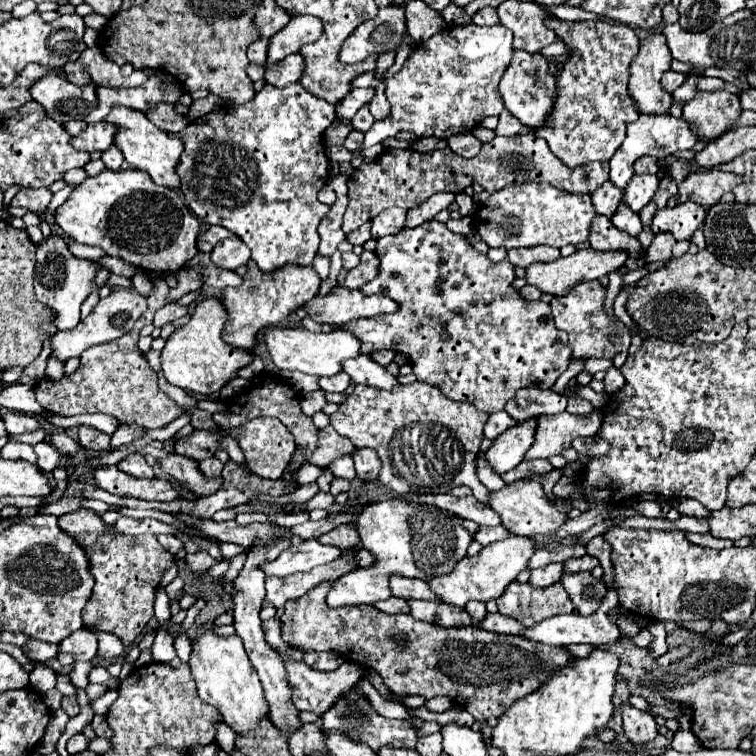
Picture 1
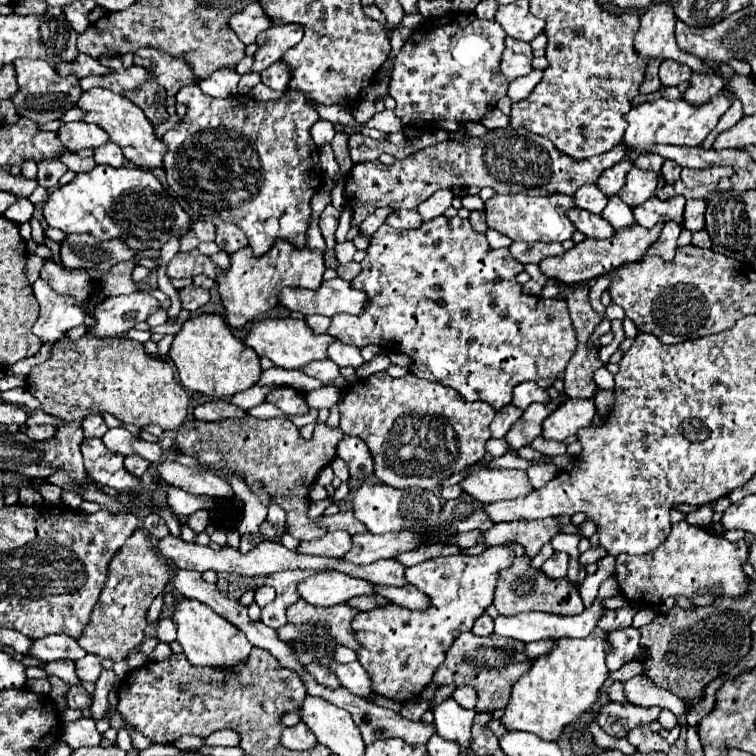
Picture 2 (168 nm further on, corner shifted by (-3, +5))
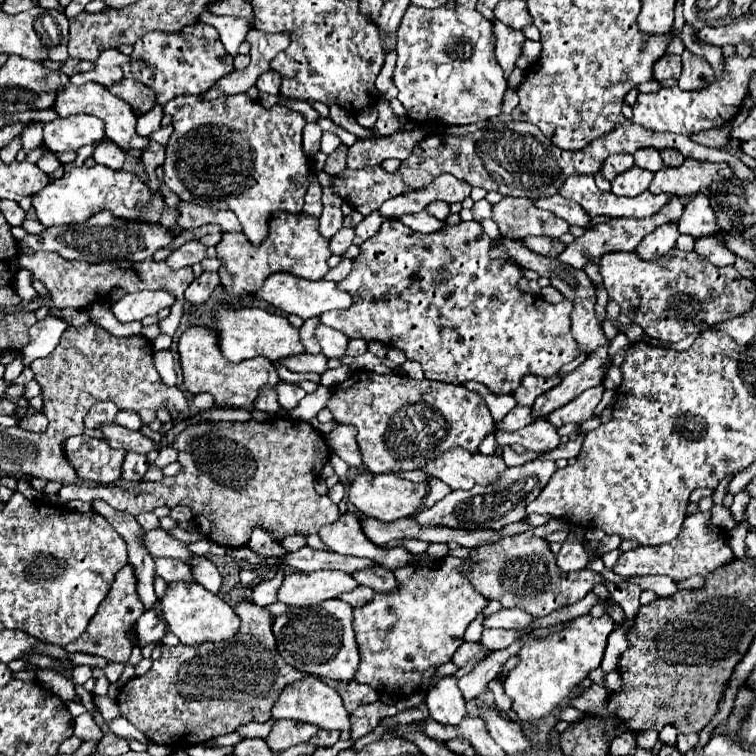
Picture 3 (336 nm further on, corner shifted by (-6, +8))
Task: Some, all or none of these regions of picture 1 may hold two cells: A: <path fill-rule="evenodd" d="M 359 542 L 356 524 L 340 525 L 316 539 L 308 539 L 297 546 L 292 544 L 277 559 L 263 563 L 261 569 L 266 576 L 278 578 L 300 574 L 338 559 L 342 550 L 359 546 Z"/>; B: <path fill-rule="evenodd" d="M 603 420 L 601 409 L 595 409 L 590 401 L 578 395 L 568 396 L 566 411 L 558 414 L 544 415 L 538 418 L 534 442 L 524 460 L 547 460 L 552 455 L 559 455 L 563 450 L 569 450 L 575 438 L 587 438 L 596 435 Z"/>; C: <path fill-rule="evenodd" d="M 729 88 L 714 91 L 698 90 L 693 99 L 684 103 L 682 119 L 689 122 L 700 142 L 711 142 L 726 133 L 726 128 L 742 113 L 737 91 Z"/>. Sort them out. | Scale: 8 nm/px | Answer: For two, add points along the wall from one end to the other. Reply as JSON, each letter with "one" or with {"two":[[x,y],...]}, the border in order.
{"A":{"two":[[316,539],[322,544],[333,544],[342,549]]},"B":{"two":[[593,407],[584,416],[570,413],[566,409]]},"C":"one"}

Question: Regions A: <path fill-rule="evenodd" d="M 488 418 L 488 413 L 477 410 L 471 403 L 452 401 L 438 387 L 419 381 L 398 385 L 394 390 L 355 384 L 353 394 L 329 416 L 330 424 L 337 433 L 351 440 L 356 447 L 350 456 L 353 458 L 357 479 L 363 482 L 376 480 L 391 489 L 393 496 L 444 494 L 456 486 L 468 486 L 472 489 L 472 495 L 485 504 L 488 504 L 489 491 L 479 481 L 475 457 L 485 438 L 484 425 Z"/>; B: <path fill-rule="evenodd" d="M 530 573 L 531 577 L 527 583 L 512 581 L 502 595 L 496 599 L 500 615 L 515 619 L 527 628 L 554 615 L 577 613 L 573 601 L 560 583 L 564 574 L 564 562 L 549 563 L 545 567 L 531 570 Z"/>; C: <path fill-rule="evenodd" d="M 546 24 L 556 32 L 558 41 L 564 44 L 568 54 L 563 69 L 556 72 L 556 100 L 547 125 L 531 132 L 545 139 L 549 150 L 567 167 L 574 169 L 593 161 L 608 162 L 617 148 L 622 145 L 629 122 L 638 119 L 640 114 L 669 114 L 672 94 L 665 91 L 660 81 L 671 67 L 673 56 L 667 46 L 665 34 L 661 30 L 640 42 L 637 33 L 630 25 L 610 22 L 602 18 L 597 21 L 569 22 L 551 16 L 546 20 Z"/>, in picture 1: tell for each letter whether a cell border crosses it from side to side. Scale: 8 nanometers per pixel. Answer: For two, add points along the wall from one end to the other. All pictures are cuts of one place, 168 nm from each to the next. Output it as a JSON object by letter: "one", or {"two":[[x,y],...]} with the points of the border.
{"A":{"two":[[356,448],[370,447],[378,456],[381,466],[378,471],[377,480]]},"B":{"two":[[528,582],[535,586],[543,587],[557,581],[559,582]]},"C":{"two":[[640,42],[638,51],[628,67],[627,84],[628,93],[640,113]]}}

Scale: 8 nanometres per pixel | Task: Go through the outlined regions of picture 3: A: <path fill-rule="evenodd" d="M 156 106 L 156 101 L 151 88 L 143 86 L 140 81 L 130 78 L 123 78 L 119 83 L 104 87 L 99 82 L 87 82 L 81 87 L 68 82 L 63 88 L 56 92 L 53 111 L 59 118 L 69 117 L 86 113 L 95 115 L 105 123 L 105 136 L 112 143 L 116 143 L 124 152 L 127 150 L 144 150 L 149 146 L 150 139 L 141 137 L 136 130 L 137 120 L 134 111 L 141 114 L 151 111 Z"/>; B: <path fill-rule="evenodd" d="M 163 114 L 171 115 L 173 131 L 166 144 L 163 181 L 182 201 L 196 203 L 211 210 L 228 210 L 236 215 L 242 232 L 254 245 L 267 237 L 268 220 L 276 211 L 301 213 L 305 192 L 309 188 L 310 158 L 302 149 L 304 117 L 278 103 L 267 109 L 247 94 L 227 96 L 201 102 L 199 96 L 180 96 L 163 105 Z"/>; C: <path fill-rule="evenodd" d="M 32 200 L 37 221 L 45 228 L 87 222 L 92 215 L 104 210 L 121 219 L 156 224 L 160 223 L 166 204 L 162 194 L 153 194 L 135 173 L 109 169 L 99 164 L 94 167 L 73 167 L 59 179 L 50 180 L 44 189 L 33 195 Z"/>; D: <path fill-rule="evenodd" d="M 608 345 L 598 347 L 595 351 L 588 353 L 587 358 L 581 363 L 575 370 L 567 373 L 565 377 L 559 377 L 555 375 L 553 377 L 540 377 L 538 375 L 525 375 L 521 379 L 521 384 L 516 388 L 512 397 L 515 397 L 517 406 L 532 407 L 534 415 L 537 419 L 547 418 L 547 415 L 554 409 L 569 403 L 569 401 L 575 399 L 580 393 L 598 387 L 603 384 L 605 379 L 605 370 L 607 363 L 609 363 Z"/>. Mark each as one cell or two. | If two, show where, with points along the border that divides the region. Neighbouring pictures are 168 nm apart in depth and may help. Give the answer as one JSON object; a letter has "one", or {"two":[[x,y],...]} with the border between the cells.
{"A":{"two":[[106,88],[118,98],[124,100],[134,110]]},"B":"one","C":"one","D":{"two":[[561,380],[543,392],[533,402],[532,406]]}}

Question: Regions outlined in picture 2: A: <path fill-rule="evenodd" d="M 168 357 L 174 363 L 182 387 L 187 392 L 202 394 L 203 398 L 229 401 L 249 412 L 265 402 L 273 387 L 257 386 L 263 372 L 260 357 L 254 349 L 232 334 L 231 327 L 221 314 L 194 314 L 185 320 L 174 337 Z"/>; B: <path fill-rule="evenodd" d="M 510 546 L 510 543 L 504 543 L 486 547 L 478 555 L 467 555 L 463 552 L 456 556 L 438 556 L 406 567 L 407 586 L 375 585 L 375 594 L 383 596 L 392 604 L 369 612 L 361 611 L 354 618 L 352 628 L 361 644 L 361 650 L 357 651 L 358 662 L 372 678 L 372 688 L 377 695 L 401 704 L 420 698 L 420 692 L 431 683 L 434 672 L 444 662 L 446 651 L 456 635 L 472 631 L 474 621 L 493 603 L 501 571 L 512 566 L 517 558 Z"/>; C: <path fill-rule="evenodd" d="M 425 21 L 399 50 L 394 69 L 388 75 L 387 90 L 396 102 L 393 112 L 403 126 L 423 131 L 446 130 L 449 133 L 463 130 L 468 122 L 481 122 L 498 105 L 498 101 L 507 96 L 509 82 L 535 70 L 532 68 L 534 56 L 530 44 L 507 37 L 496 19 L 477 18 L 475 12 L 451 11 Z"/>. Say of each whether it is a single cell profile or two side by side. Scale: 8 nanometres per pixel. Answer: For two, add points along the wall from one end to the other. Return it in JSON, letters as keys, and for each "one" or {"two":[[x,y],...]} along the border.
{"A":{"two":[[256,385],[251,385],[242,391],[238,391],[229,401]]},"B":{"two":[[408,583],[428,597],[430,602],[427,608],[412,610],[392,604]]},"C":{"two":[[507,37],[504,41],[505,47],[501,53],[499,70],[508,83]]}}

